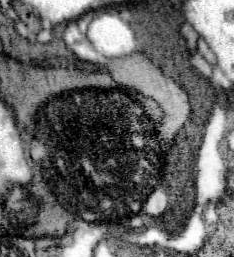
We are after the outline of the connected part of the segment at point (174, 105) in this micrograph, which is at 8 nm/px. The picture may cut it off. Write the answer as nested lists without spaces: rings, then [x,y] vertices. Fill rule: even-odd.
[[[134,52],[126,58],[112,58],[108,64],[106,64],[110,76],[114,78],[116,84],[124,86],[124,88],[130,88],[130,90],[136,90],[138,94],[146,96],[146,98],[152,98],[158,102],[158,106],[162,108],[164,112],[164,120],[160,122],[158,126],[158,136],[164,140],[164,142],[172,142],[174,136],[178,134],[178,130],[184,126],[186,118],[190,116],[190,102],[188,102],[188,94],[172,80],[172,78],[166,78],[162,72],[156,72],[154,70],[154,64],[140,52]]]

